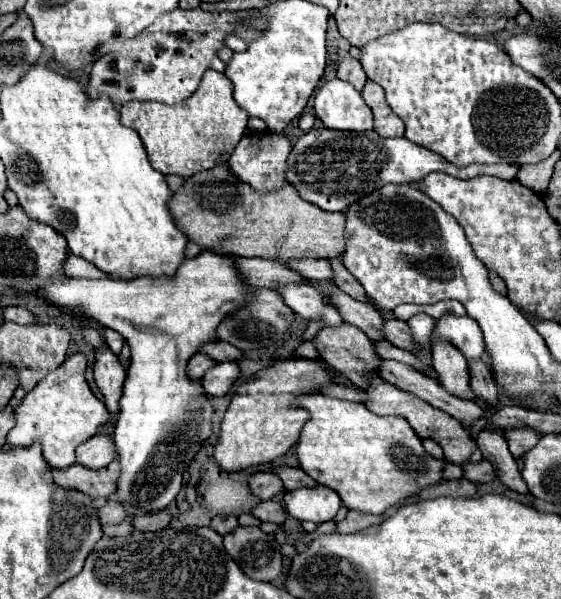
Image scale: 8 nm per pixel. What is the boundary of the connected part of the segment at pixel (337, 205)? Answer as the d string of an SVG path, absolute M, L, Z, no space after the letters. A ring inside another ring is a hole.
M312 128L296 140L298 148L290 152L286 182L292 184L300 198L316 204L328 212L346 210L356 198L368 194L388 182L412 182L420 180L430 172L446 172L456 178L474 178L474 176L496 176L502 180L514 180L518 168L512 164L470 164L454 166L452 162L440 158L440 154L416 146L406 138L380 138L374 130L368 132L342 132L328 128ZM306 146L312 146L306 148Z

